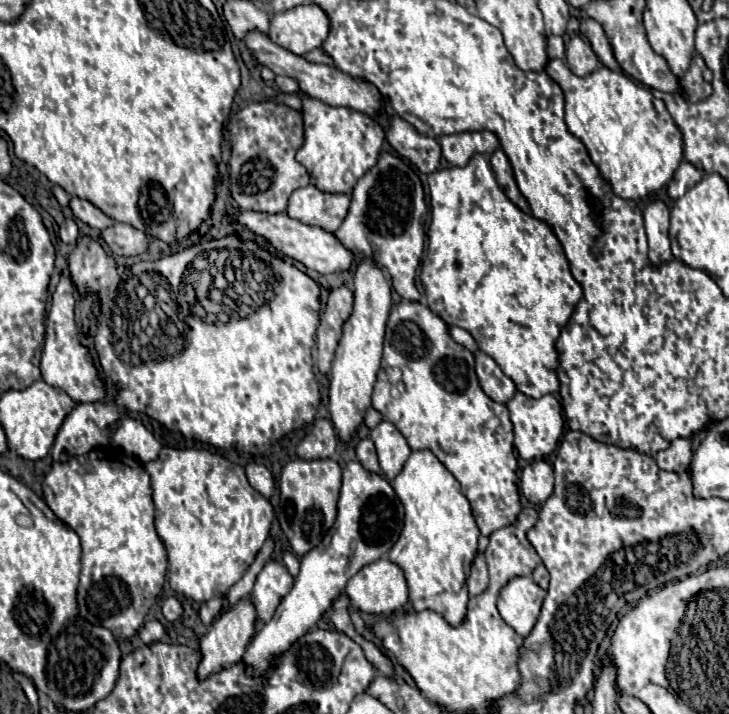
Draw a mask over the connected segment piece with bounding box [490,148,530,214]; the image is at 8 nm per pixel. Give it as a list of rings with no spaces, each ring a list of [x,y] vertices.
[[[498,148],[496,152],[492,152],[492,156],[490,156],[490,166],[492,166],[494,174],[496,174],[496,180],[498,180],[500,188],[502,188],[504,194],[510,198],[510,202],[516,204],[522,212],[530,214],[528,202],[526,202],[526,198],[520,194],[520,190],[518,190],[518,186],[516,186],[510,160],[508,160],[508,156],[506,156],[500,148]]]

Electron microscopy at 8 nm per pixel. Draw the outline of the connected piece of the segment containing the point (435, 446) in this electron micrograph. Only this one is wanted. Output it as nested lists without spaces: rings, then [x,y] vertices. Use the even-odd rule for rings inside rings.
[[[400,300],[400,304],[392,308],[386,324],[384,358],[374,384],[372,406],[406,436],[412,450],[432,450],[434,456],[450,470],[450,474],[460,482],[464,496],[470,500],[474,518],[484,536],[490,536],[494,530],[516,522],[520,512],[520,492],[516,486],[514,436],[508,408],[484,394],[474,372],[472,352],[454,342],[448,322],[434,314],[424,302]],[[492,418],[502,420],[502,430],[488,428]]]

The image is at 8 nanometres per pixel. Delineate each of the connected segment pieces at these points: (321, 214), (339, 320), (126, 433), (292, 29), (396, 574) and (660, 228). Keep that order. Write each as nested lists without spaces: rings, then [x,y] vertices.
[[[308,184],[306,188],[298,188],[292,196],[290,196],[290,202],[288,202],[288,216],[290,218],[296,218],[300,220],[302,224],[308,224],[308,226],[318,226],[326,232],[336,232],[336,228],[342,224],[342,220],[346,218],[346,212],[348,212],[348,206],[350,206],[350,196],[328,196],[326,192],[320,192],[316,186]]]
[[[346,284],[332,288],[326,300],[326,308],[320,316],[320,326],[316,332],[318,344],[318,368],[322,374],[328,374],[328,360],[334,358],[334,350],[342,336],[342,324],[352,312],[352,290]]]
[[[124,418],[118,422],[112,434],[112,444],[120,446],[126,454],[138,458],[144,464],[156,460],[162,450],[162,444],[144,428],[142,422],[134,418]]]
[[[302,4],[288,12],[274,14],[270,18],[268,36],[284,50],[304,56],[324,42],[328,28],[328,16],[322,8],[316,8],[314,4]]]
[[[380,558],[368,566],[364,566],[346,586],[344,590],[352,602],[352,606],[360,608],[362,612],[368,614],[382,614],[388,616],[396,610],[402,610],[404,604],[408,604],[408,586],[406,586],[406,578],[404,572],[398,564],[390,562],[388,558]]]
[[[652,202],[644,208],[644,224],[648,234],[648,258],[652,264],[664,264],[672,260],[668,238],[670,210],[664,202]]]

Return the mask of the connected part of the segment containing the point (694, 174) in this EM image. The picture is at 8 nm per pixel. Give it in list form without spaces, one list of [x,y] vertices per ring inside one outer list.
[[[682,162],[674,174],[674,178],[668,184],[668,198],[670,200],[678,200],[680,196],[684,196],[694,184],[698,184],[702,180],[704,172],[688,162]]]

